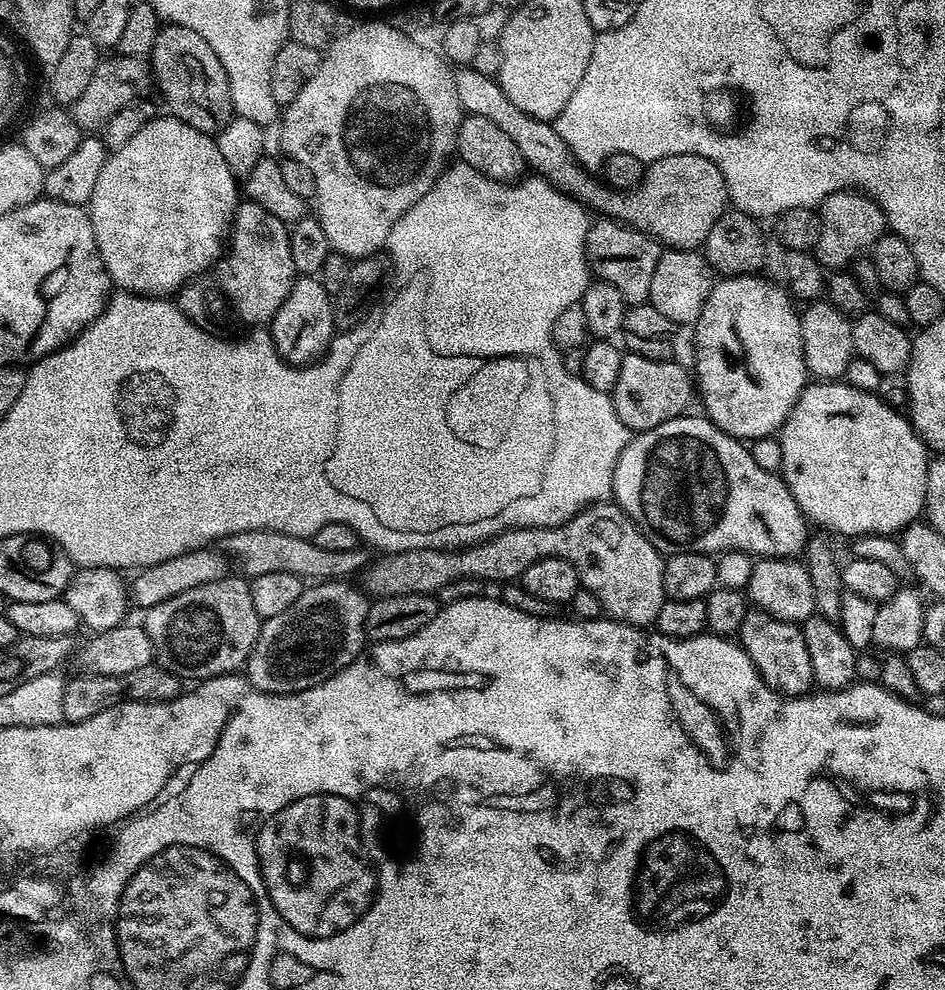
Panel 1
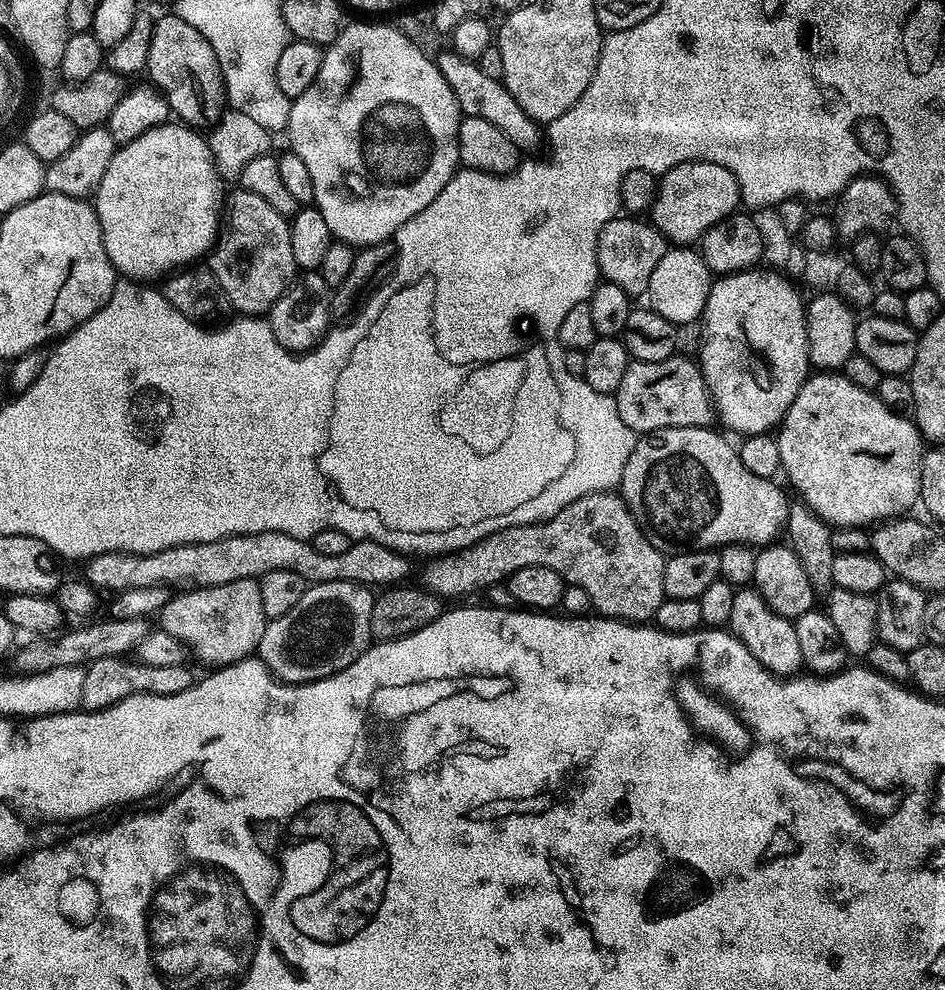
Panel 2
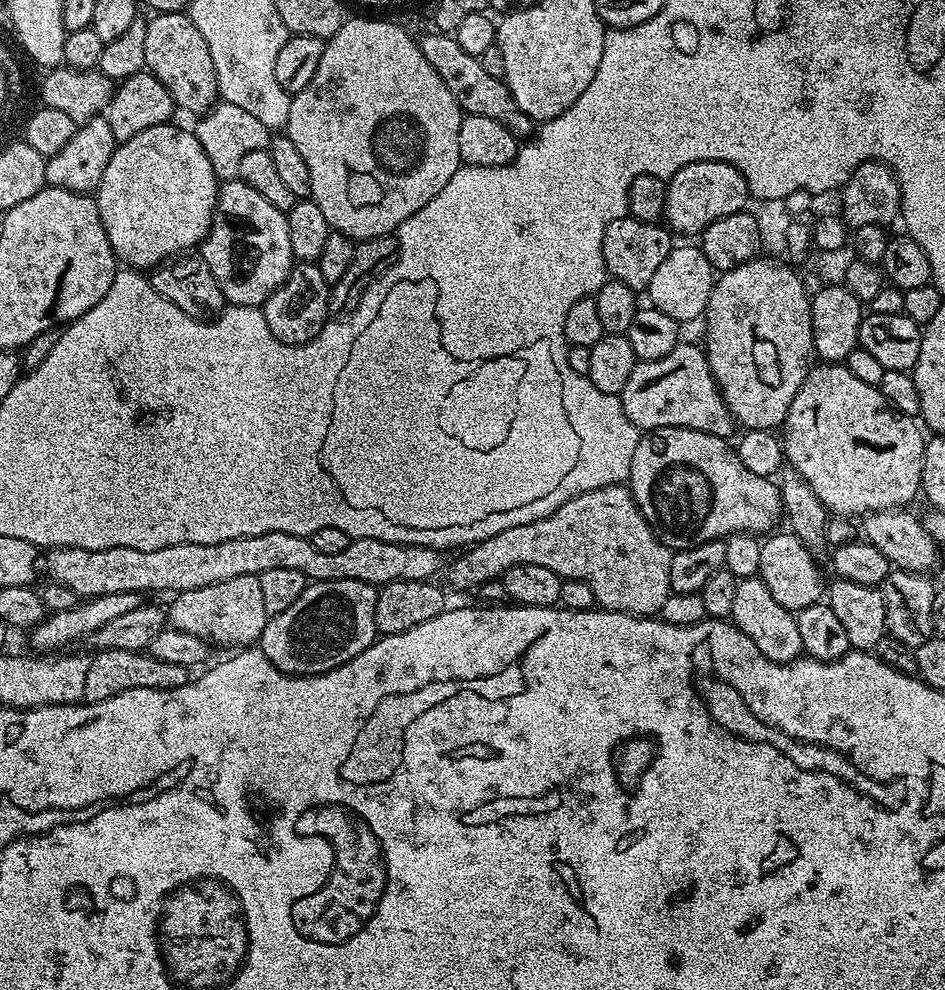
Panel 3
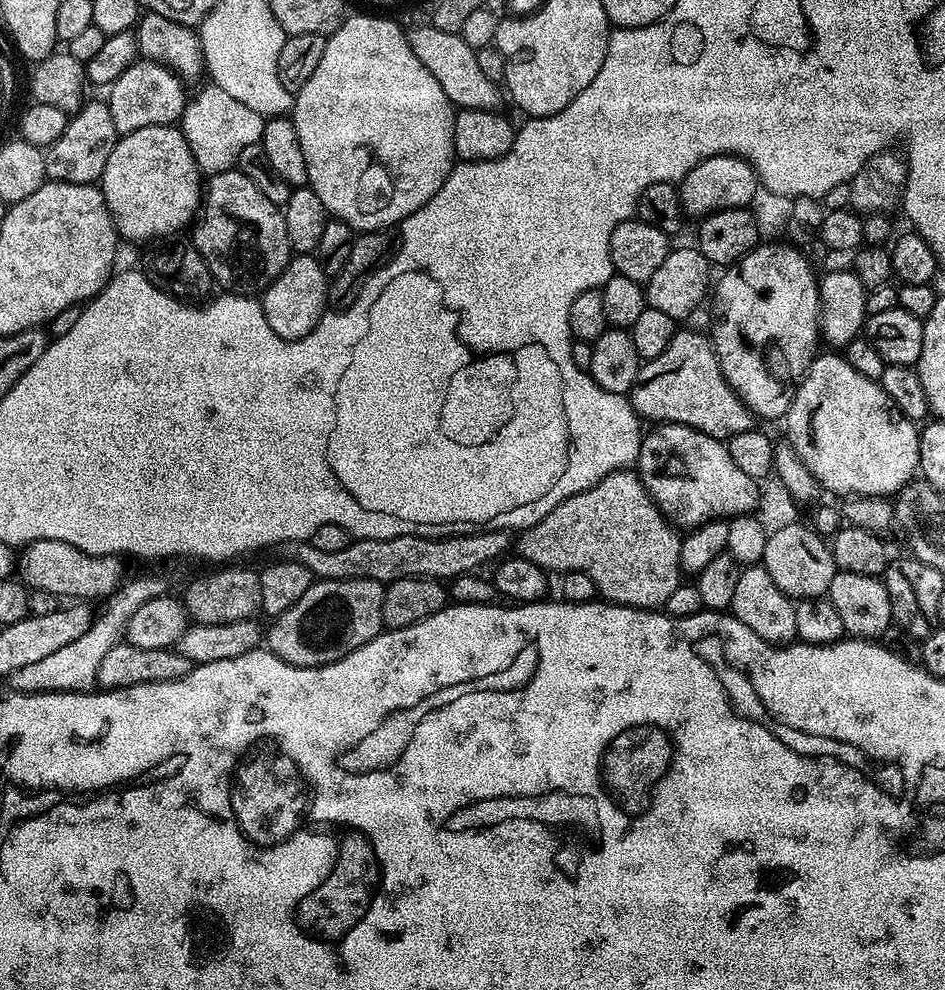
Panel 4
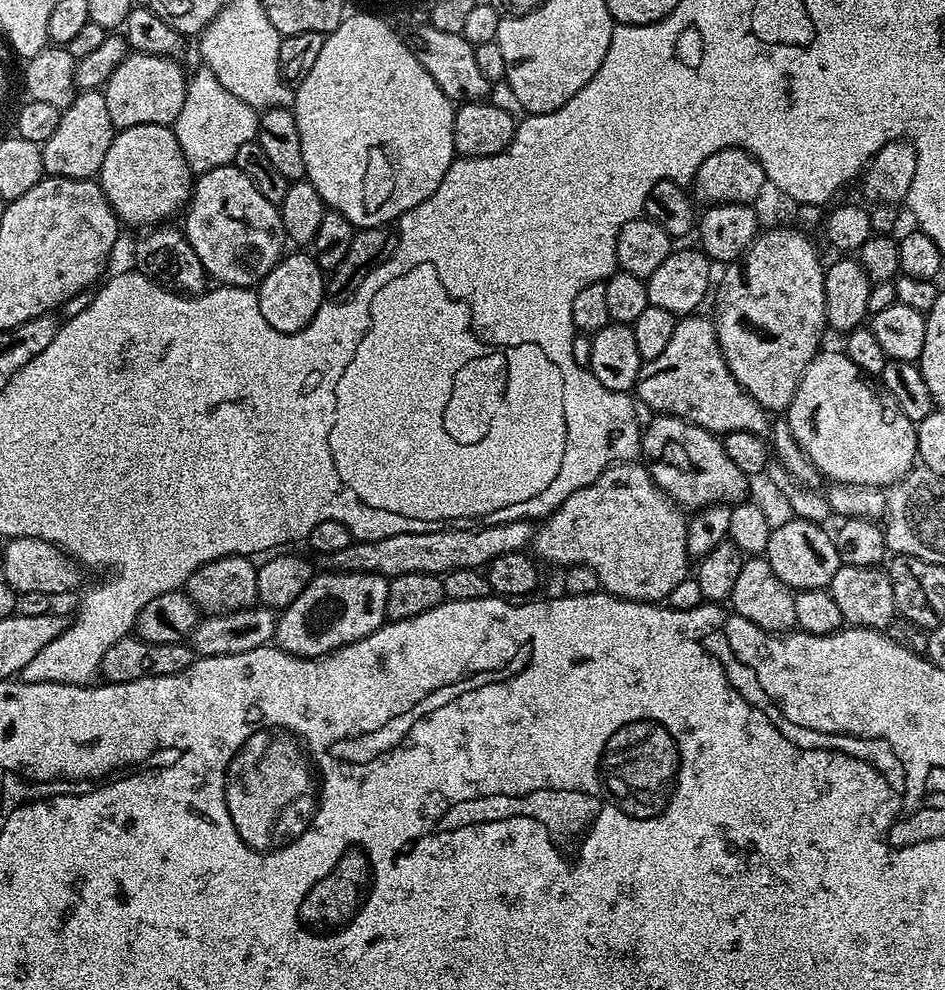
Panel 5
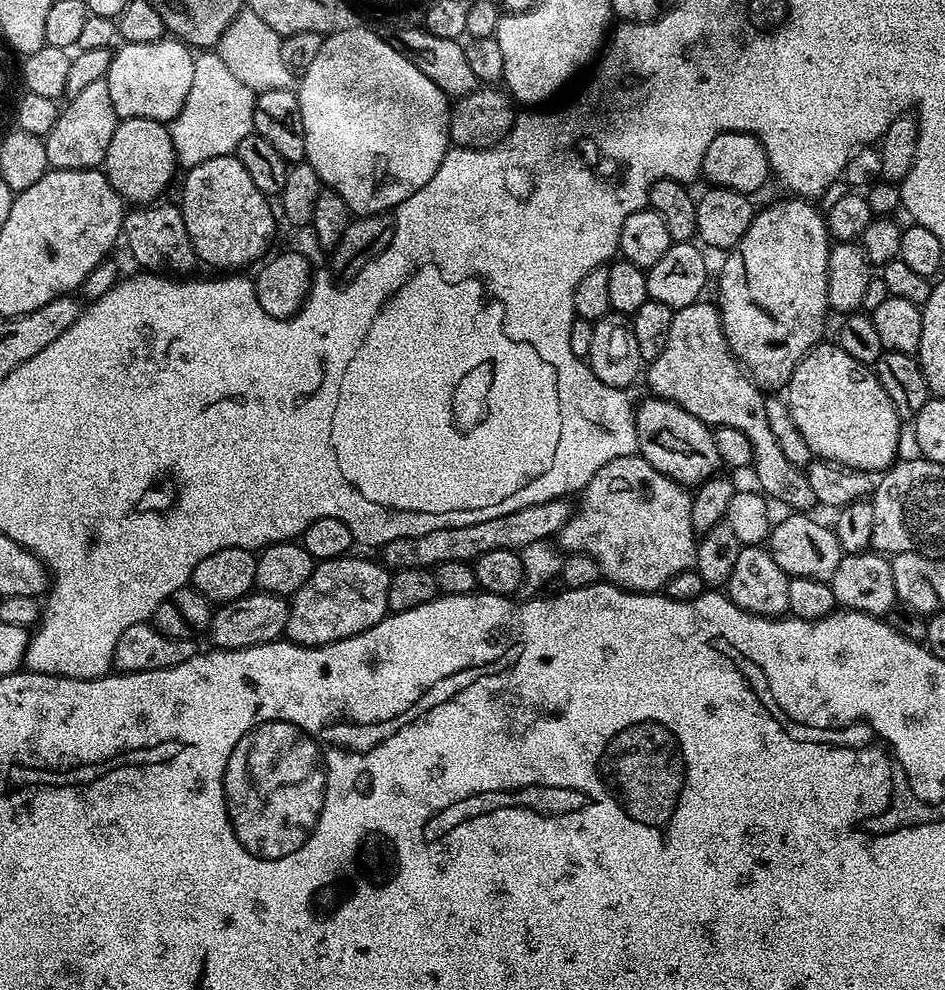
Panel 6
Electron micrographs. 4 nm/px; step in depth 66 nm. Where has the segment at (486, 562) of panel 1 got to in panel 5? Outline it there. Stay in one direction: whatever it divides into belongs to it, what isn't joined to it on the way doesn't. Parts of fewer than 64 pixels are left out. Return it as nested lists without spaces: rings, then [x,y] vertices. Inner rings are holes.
[[[643,463],[613,464],[597,480],[590,482],[590,486],[574,490],[574,494],[570,494],[570,498],[558,505],[541,524],[544,525],[533,531],[531,551],[548,564],[590,566],[590,570],[598,574],[601,589],[611,596],[640,600],[643,604],[664,602],[678,582],[689,579],[690,557],[686,550],[688,520],[677,504],[652,481],[652,475]]]

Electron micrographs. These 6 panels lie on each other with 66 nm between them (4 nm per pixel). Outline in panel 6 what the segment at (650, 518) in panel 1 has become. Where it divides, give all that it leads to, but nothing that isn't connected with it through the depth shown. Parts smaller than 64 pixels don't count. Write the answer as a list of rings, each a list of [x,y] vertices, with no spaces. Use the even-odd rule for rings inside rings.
[[[649,399],[642,401],[635,409],[639,455],[650,462],[654,470],[685,486],[699,486],[715,477],[718,472],[716,467],[720,468],[722,463],[715,446],[713,429],[672,401]]]

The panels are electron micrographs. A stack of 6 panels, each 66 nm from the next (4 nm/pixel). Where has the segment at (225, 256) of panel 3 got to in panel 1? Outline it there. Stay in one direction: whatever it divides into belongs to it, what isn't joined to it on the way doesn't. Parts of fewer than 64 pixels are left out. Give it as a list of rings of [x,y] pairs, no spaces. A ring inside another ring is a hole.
[[[259,210],[245,211],[236,253],[214,280],[245,333],[271,332],[274,318],[282,314],[286,298],[290,298],[298,286],[295,264],[290,254],[290,238],[290,232],[282,230],[282,226],[278,226],[270,214]]]

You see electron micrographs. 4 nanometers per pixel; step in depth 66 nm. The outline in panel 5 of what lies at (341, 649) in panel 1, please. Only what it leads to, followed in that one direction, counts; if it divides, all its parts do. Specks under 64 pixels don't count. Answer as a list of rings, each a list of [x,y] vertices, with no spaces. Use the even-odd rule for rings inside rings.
[[[324,570],[313,575],[310,586],[290,602],[288,608],[279,613],[276,621],[275,647],[292,656],[315,658],[328,656],[338,651],[342,646],[350,646],[370,634],[374,634],[386,622],[386,590],[389,577],[370,574],[369,572],[338,572]]]

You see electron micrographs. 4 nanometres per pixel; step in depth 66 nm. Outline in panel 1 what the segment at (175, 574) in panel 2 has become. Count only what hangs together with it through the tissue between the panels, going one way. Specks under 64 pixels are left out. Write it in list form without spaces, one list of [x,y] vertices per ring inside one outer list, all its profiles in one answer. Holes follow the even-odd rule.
[[[250,530],[233,536],[225,536],[222,541],[223,555],[237,564],[239,575],[251,578],[258,574],[285,573],[298,574],[305,582],[340,582],[352,578],[355,572],[365,571],[368,556],[359,547],[354,550],[331,551],[314,546],[307,536],[291,536],[274,530]]]

